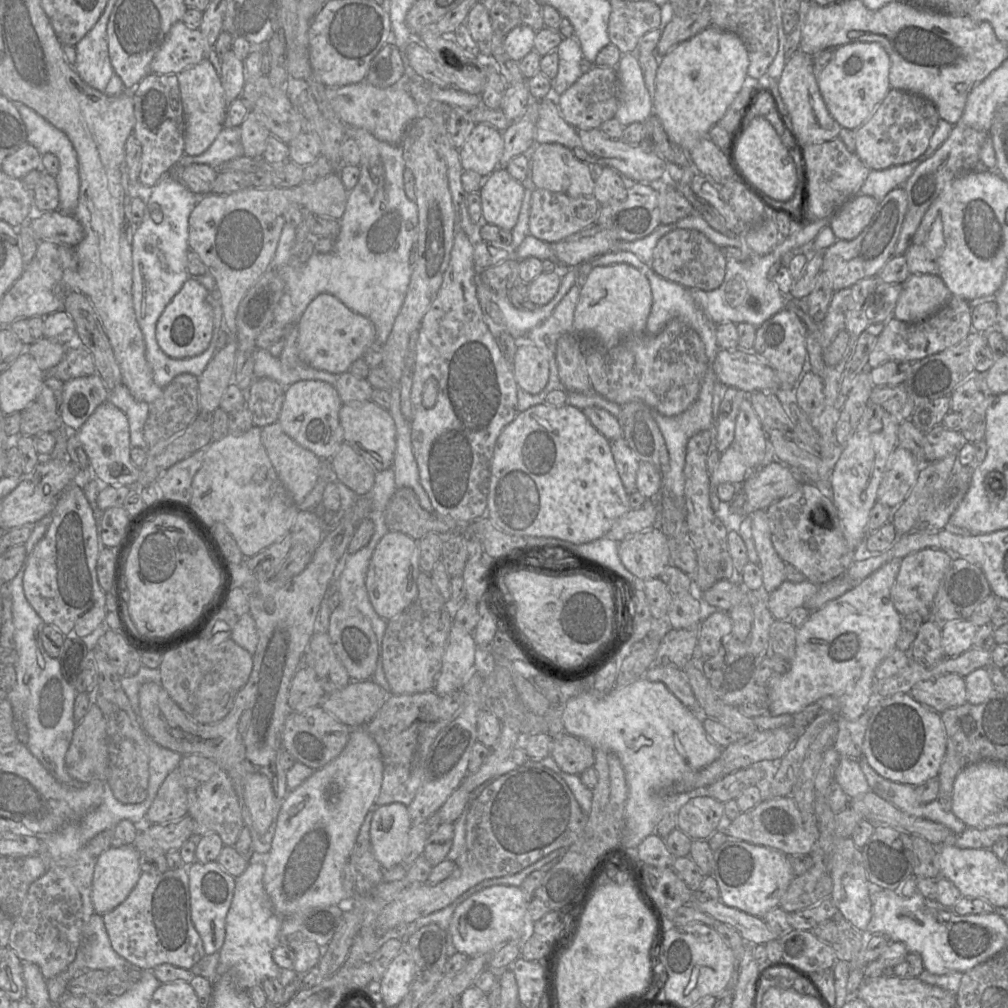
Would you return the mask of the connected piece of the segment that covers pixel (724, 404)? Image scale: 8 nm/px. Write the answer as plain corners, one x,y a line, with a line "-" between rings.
727,387
725,391
715,423
715,447
720,453
734,443
736,420
745,398
748,394
737,388

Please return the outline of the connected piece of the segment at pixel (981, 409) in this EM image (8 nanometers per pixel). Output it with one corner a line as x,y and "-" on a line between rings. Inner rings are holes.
977,392
961,413
959,431
967,442
983,440
986,431
987,392

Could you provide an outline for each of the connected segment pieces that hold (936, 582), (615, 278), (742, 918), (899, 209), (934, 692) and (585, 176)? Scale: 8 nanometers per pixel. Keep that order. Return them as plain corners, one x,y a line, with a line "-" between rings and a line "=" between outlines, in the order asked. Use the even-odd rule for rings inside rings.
927,548
901,559
899,572
890,592
891,600
900,615
918,613
924,620
929,619
934,597
954,557
959,556
944,550
=
629,264
593,267
580,289
573,318
576,335
594,336
607,348
619,345
632,334
646,333
652,293
648,279
=
692,895
692,902
690,903
698,910
713,917
716,921
723,922
739,932
744,941
748,944
765,944
771,940
779,939
779,935
772,931
762,917
752,916
748,913
740,911
736,908
725,905
720,899
708,901
694,901
=
903,186
891,190
879,202
871,221
855,239
837,240
823,252
822,271
830,278
834,292
850,287
861,279
877,276
894,256
907,205
907,195
=
955,673
920,681
912,687
909,694
940,714
967,702
965,677
=
558,143
536,144
527,155
532,162
532,180
536,188
571,197
593,196
595,173
592,166
579,160
567,147

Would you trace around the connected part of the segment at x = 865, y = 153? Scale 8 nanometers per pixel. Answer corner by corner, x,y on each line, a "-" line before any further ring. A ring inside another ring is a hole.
890,89
869,119
855,131
855,154
870,170
882,170
918,159
928,148
939,115
932,102
920,95

